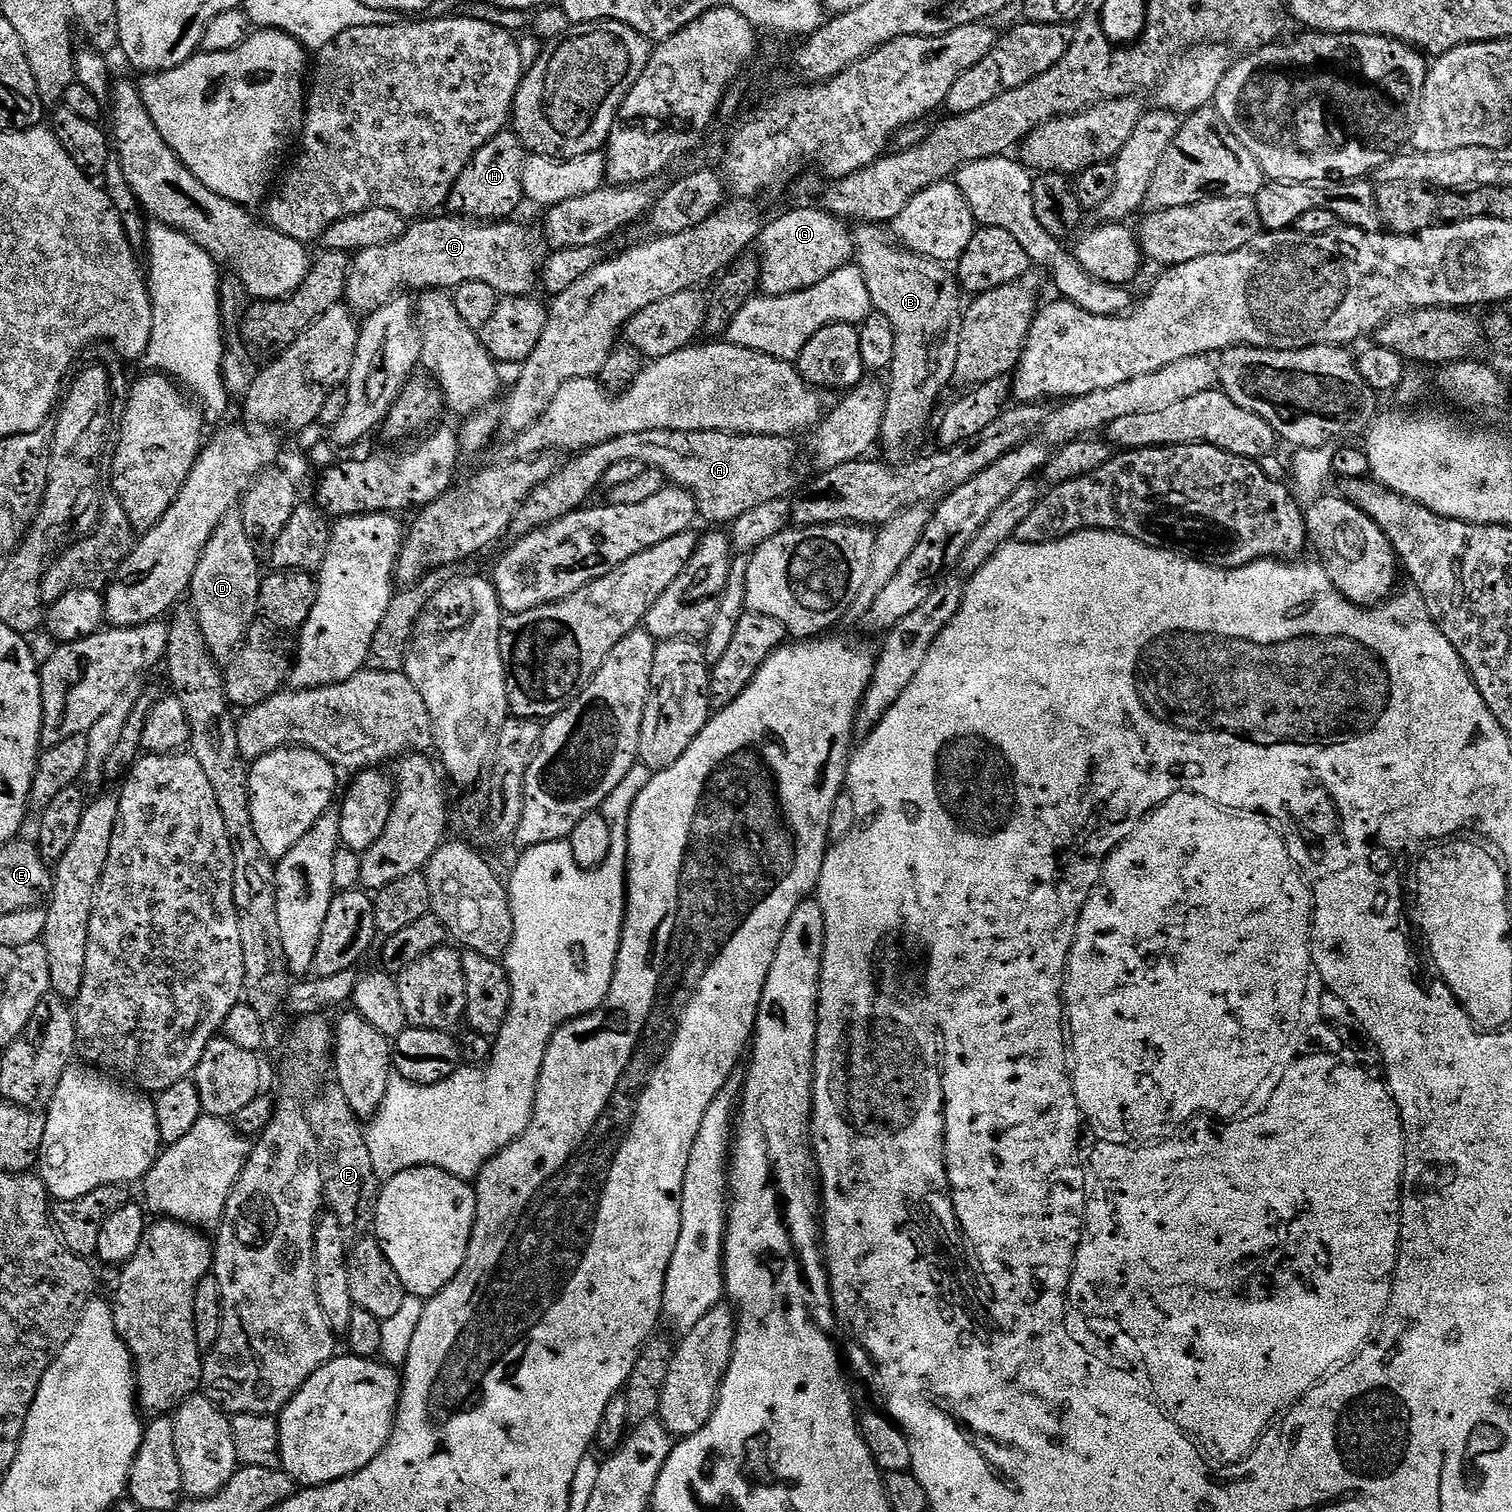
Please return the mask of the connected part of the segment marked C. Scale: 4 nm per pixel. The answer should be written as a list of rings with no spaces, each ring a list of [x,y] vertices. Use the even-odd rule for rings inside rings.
[[[433,214],[427,218],[417,219],[415,222],[409,223],[406,234],[402,234],[402,238],[398,238],[398,242],[390,242],[390,246],[370,246],[370,250],[360,250],[355,253],[354,263],[351,265],[351,272],[348,275],[348,284],[345,286],[346,303],[353,313],[371,314],[378,309],[386,306],[391,300],[397,299],[407,288],[420,288],[419,290],[454,290],[458,286],[462,286],[462,282],[486,282],[490,286],[494,286],[494,290],[500,293],[501,297],[510,296],[527,296],[537,287],[538,284],[538,260],[532,253],[532,244],[528,241],[528,232],[520,224],[512,224],[516,222],[473,222],[465,220],[459,216],[451,214]]]

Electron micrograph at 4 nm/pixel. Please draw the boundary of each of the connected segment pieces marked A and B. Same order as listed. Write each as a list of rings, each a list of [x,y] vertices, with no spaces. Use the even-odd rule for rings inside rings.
[[[642,430],[642,434],[622,434],[622,438],[614,438],[610,442],[602,442],[601,444],[595,444],[593,448],[586,448],[583,452],[579,453],[575,458],[569,462],[565,468],[557,467],[553,471],[552,477],[546,482],[542,482],[532,493],[530,498],[525,502],[522,509],[522,520],[525,520],[529,524],[529,529],[543,528],[544,525],[552,524],[556,520],[560,520],[566,515],[570,515],[572,512],[577,512],[584,508],[589,503],[588,500],[592,496],[592,491],[596,487],[601,487],[604,475],[612,466],[622,462],[640,462],[645,465],[646,468],[653,468],[664,474],[665,481],[671,482],[677,488],[684,488],[686,491],[691,492],[692,496],[696,500],[697,510],[701,517],[708,519],[712,526],[728,526],[733,521],[742,518],[747,511],[754,510],[755,507],[762,505],[763,503],[770,502],[771,500],[783,500],[789,494],[788,491],[795,486],[796,480],[792,477],[792,459],[796,456],[796,443],[795,439],[787,436],[738,436],[734,432],[671,432],[670,430]]]
[[[859,225],[857,229],[853,231],[855,263],[864,276],[873,309],[886,315],[894,329],[894,358],[888,369],[890,382],[887,381],[886,384],[886,408],[880,425],[880,440],[888,449],[898,450],[907,444],[908,436],[918,433],[925,426],[940,396],[942,386],[953,383],[955,379],[964,296],[953,271],[940,261],[920,256],[902,247],[879,225]]]

